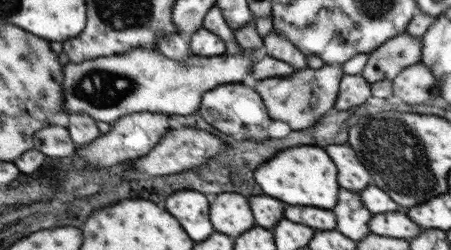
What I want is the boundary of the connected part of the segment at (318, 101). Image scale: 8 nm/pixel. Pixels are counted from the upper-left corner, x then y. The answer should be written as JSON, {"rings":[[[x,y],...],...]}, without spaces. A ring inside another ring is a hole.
{"rings":[[[325,64],[320,69],[304,68],[282,78],[266,78],[251,83],[264,101],[270,117],[284,121],[296,130],[311,128],[326,111],[334,107],[343,76],[342,66]]]}

